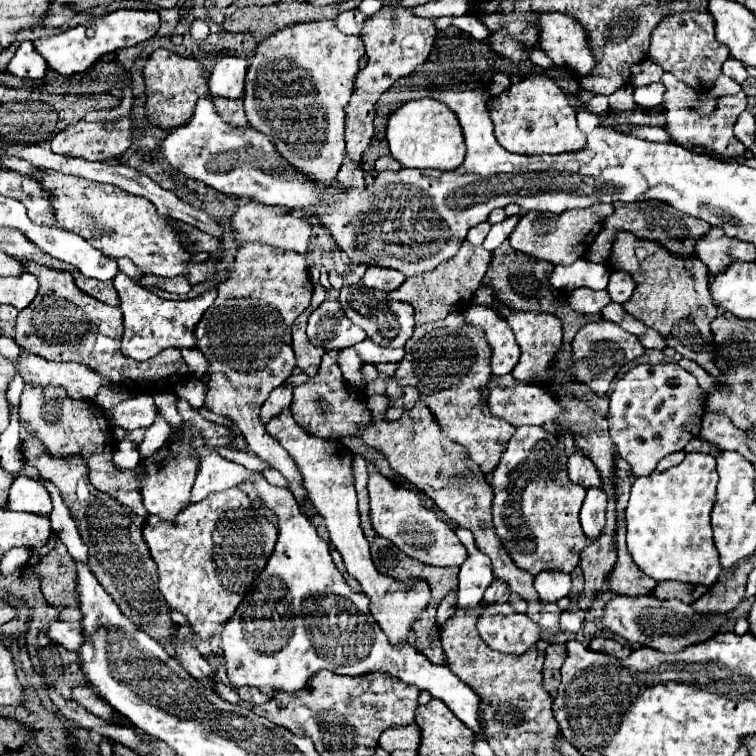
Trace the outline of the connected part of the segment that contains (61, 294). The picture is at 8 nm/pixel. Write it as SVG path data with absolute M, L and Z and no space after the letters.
M26 262L24 266L40 282L38 298L34 298L34 302L26 310L20 310L18 320L16 320L16 338L14 340L26 352L42 356L42 358L52 360L52 362L86 364L94 372L110 378L112 382L118 382L118 384L122 382L134 394L172 392L178 384L182 384L182 382L186 382L190 378L188 366L182 360L180 350L162 350L162 354L158 354L158 356L154 356L154 358L150 358L146 362L136 362L132 358L126 358L122 354L122 350L120 350L120 342L122 342L122 334L124 334L124 318L122 318L122 310L118 310L118 306L106 306L104 302L98 302L96 298L90 298L88 294L82 294L74 286L74 278L70 278L70 274L66 274L66 272L54 272L54 270L46 268L46 266L32 266L30 262Z

